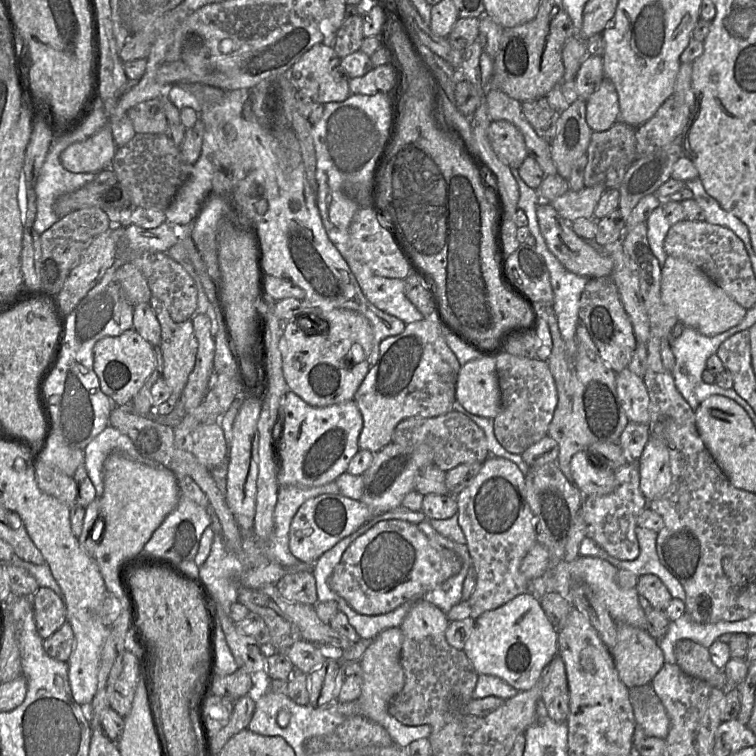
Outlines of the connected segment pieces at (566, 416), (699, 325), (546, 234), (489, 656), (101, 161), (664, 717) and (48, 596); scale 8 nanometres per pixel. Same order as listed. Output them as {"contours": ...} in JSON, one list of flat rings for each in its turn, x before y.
{"contours":[[[538,306,547,312,552,337,552,351,548,359,554,377,558,402,548,435,559,445,558,466,567,479,573,482,571,459,579,451,585,451,596,443,619,444,620,437,629,422,616,389,616,373,601,358,584,323,576,328,577,352,569,357,562,338,553,306]],[[667,257,661,268,661,298,673,310,680,323,708,337,737,326,747,313,700,268,684,258]],[[540,203,536,210,541,233,548,249,570,272,587,278,611,276,613,261,605,252,599,252,587,241,579,237,571,227,571,223,559,215,549,204]],[[526,592,475,619,463,650,477,674,497,676,519,692,526,691,537,683,543,668,558,653,557,630,539,601]],[[108,123,87,140,68,146,61,153,60,161,69,172,96,175,106,168,111,168,116,151,117,146]],[[651,683,641,687,629,688,629,698,632,703,636,724,644,730,646,736,665,739,669,732,670,720]],[[39,587,31,599,37,632,45,640,67,622,65,603,47,587]]]}

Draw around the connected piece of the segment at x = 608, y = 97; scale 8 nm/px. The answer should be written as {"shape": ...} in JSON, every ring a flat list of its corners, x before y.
{"shape":[[604,78,599,88,586,100,586,121,593,132,608,130,619,118,619,101,614,84]]}

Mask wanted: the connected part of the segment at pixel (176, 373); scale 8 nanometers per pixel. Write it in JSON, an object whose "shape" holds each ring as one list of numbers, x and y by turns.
{"shape":[[154,296,149,303,161,325,163,378,173,396,181,396,194,368,198,350,193,322,191,319,173,321,164,303]]}

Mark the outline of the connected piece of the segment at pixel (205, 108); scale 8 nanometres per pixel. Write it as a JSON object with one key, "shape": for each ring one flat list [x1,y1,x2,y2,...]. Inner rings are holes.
{"shape":[[179,83,183,89,193,93,202,105,199,118,204,124,202,152,191,167,190,177,177,191,173,201,164,211,166,221,178,230,190,227,200,212,209,194,226,195,234,201,241,212,257,227,261,245,262,264,267,275,290,280,305,292,305,299,321,309,349,309,363,315,373,331,373,342,368,362,372,367,379,359,379,345,390,336,402,333,406,323,391,316,373,305,363,294,354,274,340,252,330,241,317,206,314,193,306,178,301,151,284,146,276,137,266,131,252,110,251,89,223,89,202,83],[266,199,267,210,258,214,255,210,257,200]]}

